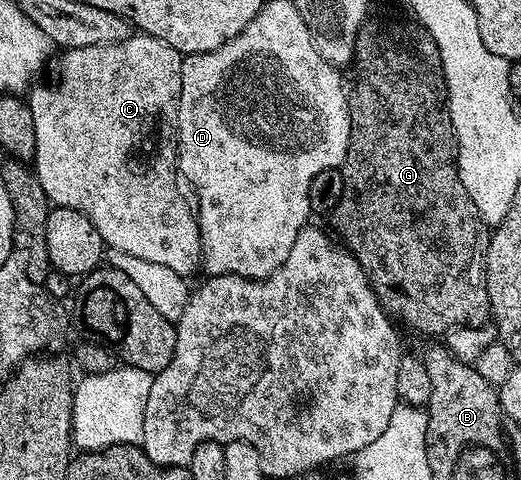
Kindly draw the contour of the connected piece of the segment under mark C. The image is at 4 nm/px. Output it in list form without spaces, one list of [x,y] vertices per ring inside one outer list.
[[[132,35],[127,41],[117,41],[115,45],[93,45],[68,49],[61,54],[62,62],[58,65],[58,85],[31,84],[28,89],[28,104],[32,111],[32,127],[36,129],[36,151],[32,168],[38,174],[40,187],[44,187],[46,198],[55,206],[64,209],[81,209],[92,219],[96,231],[100,231],[103,246],[115,253],[136,255],[136,259],[148,259],[148,263],[160,263],[160,267],[172,267],[176,275],[189,278],[190,272],[200,265],[202,240],[198,230],[198,219],[193,208],[186,206],[182,193],[178,190],[180,177],[176,172],[176,125],[172,120],[178,115],[178,100],[182,90],[183,54],[164,43],[159,37]]]

